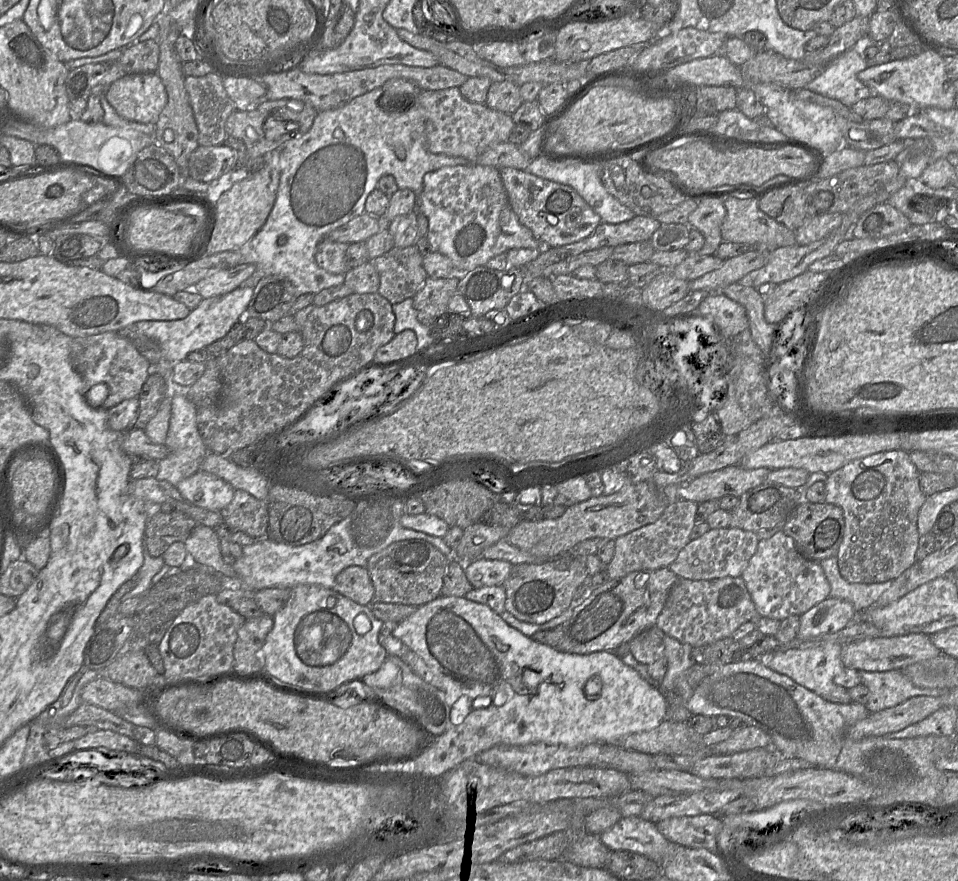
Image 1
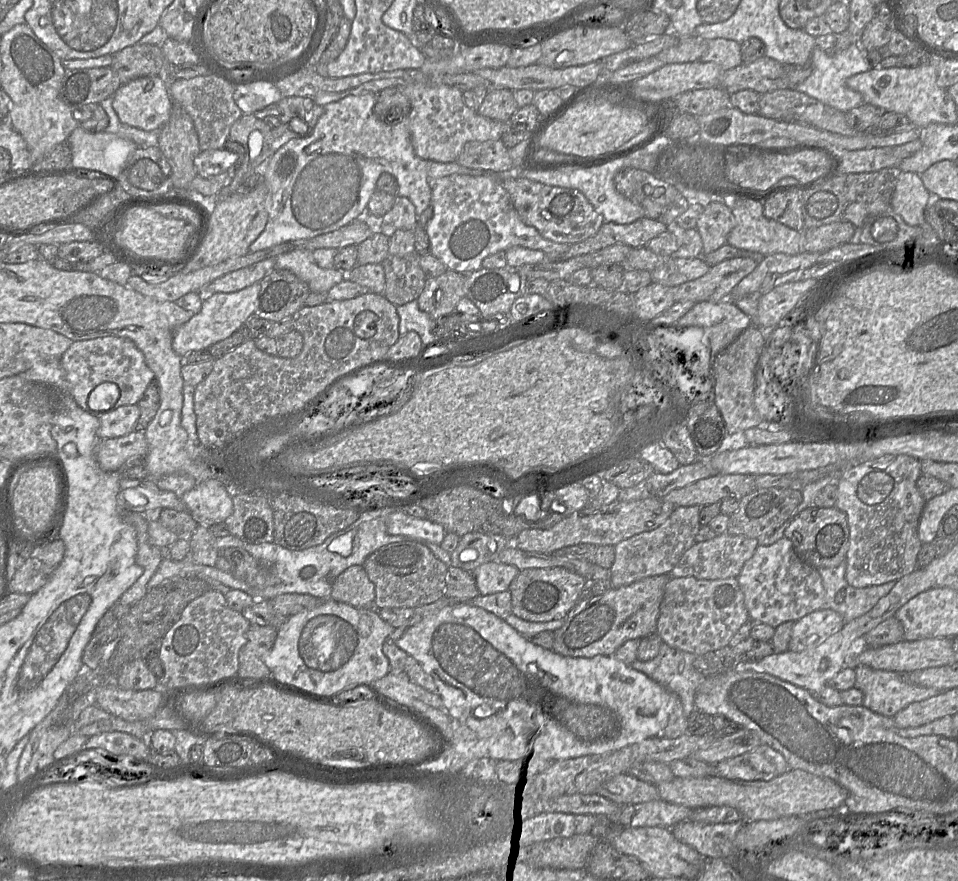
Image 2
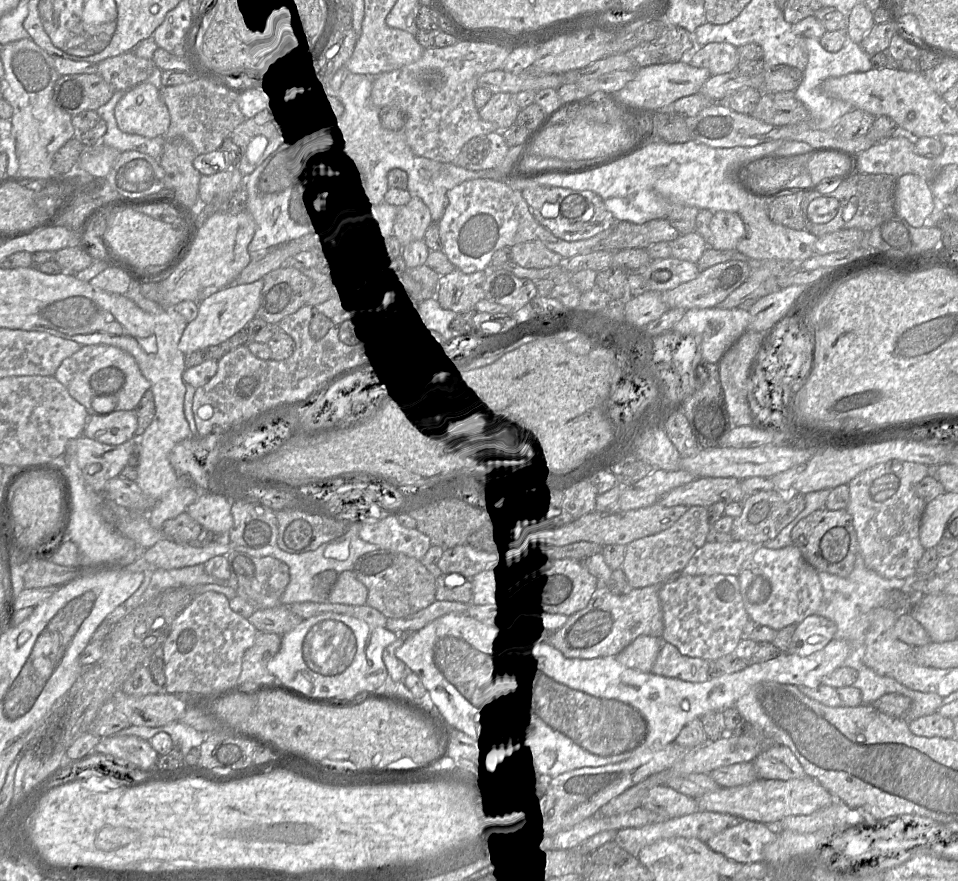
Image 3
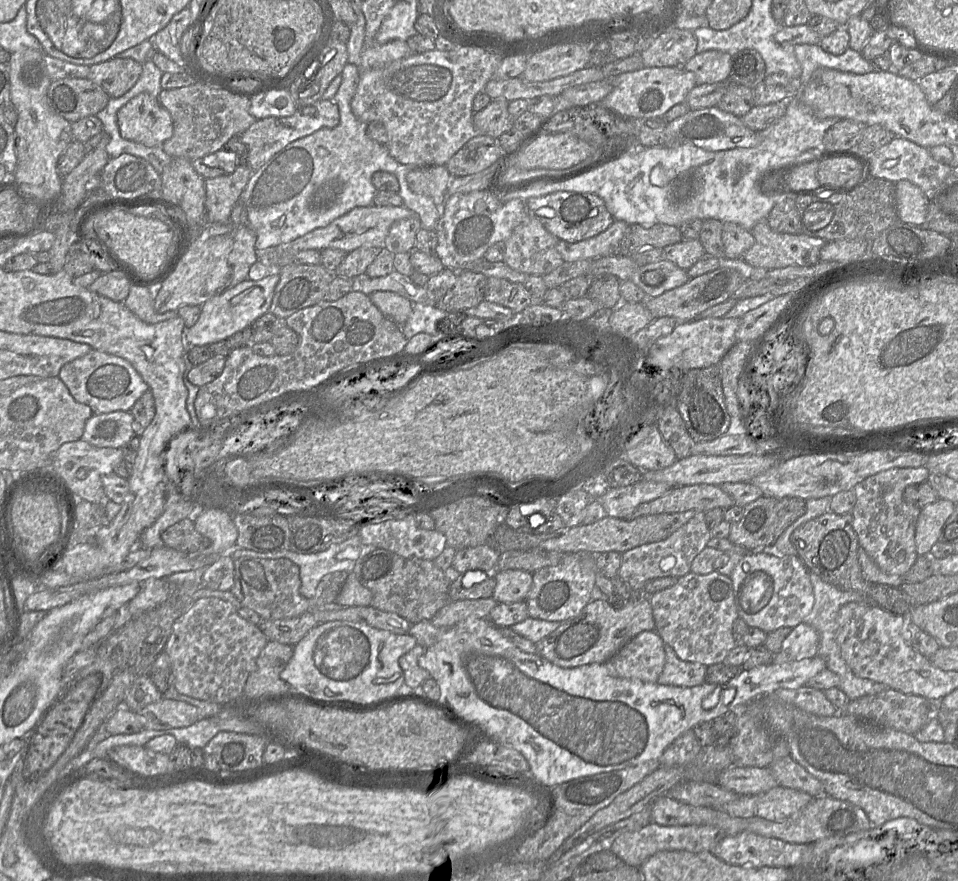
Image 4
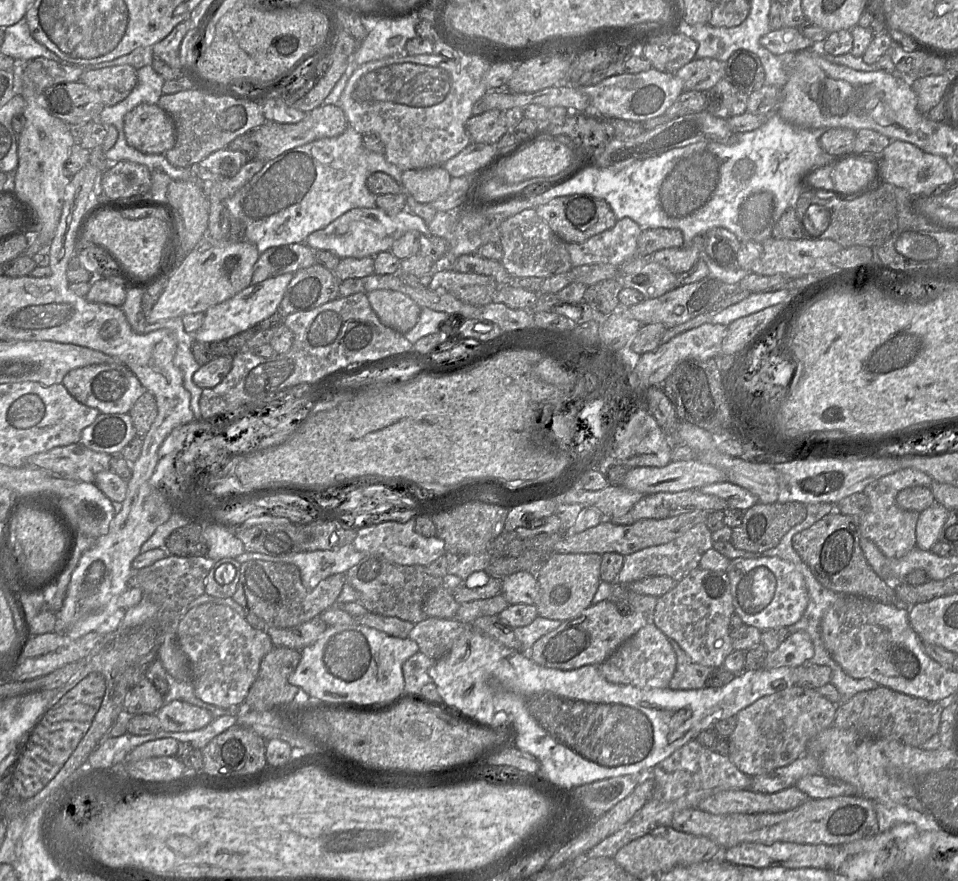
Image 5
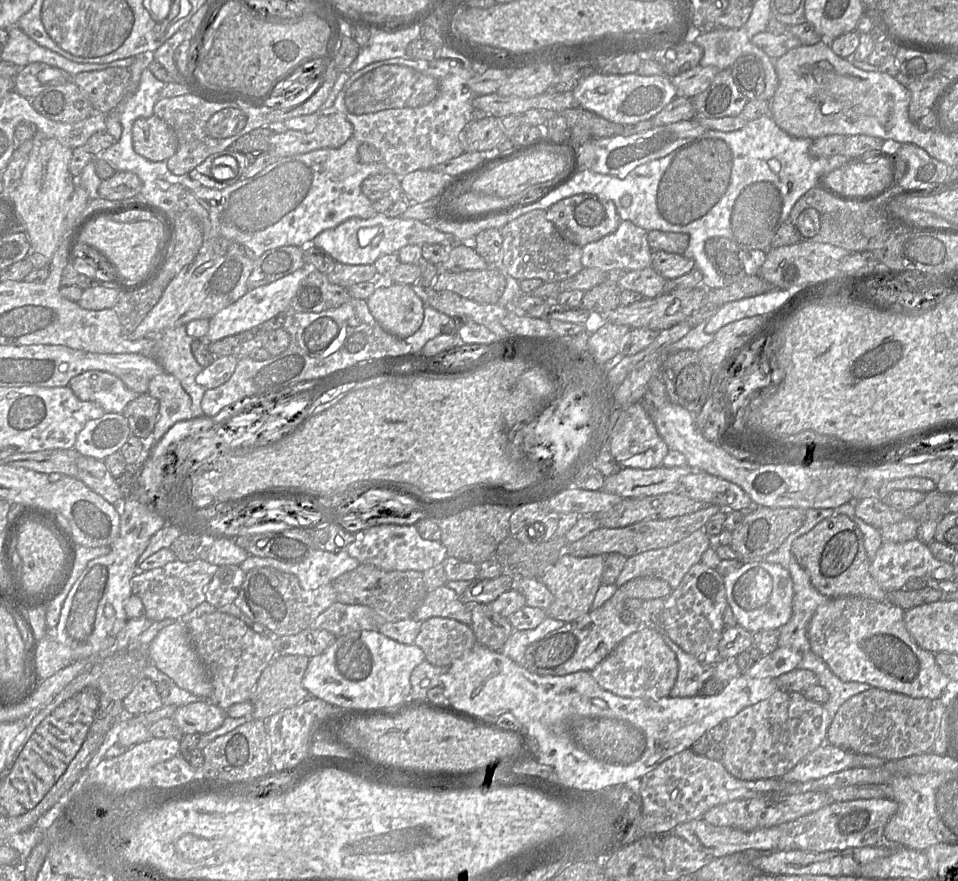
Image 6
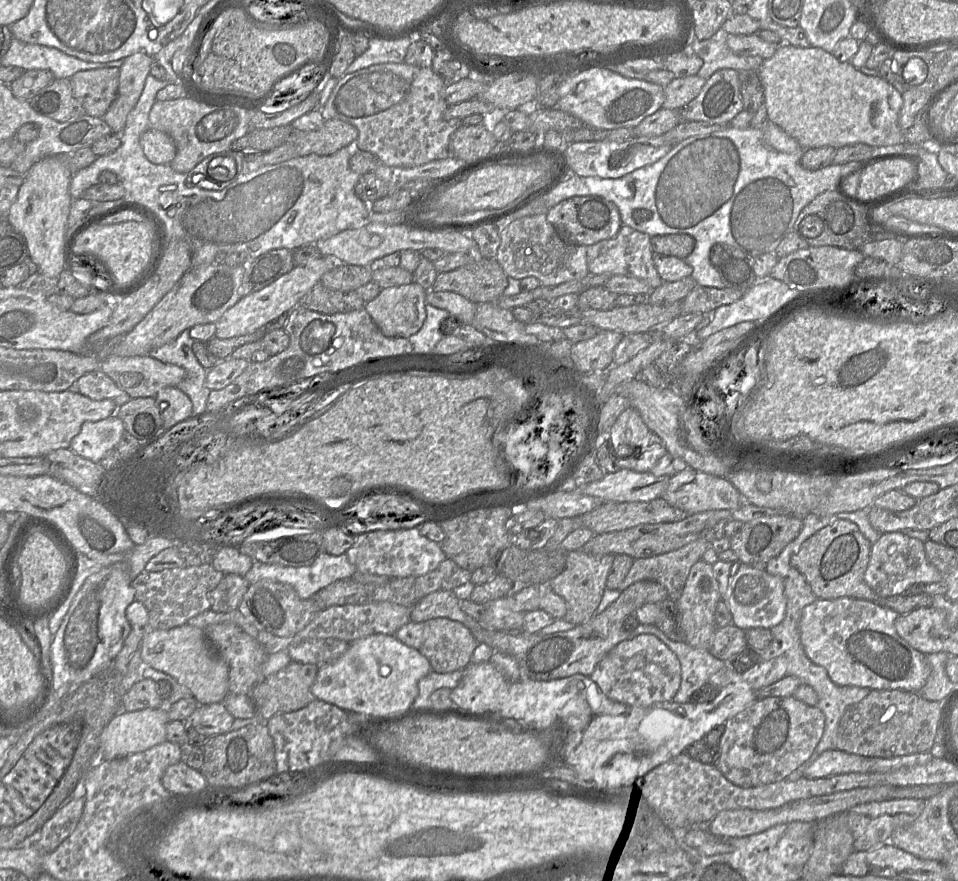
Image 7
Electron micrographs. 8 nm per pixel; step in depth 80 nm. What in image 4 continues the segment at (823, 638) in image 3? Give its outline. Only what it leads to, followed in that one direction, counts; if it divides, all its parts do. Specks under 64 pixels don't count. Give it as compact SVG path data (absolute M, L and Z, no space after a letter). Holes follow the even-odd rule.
M801 622L792 628L784 639L781 650L774 654L772 663L783 664L817 656L819 635L807 623Z

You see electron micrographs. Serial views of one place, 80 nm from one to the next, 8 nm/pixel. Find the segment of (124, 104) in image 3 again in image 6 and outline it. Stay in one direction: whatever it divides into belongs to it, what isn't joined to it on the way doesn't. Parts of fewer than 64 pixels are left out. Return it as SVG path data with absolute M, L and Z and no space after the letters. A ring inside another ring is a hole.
M154 114L135 120L132 143L136 153L153 162L167 161L178 147L173 129Z

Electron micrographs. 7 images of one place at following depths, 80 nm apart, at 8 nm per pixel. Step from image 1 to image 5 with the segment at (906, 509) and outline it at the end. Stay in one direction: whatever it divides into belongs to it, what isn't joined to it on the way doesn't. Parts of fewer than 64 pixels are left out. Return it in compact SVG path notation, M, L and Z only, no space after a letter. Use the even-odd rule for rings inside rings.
M903 468L867 484L863 493L869 499L869 510L864 516L858 518L860 537L873 542L888 559L906 555L916 547L916 525L919 513L900 508L896 503L896 497L907 487L930 487L932 482L932 477L921 470Z

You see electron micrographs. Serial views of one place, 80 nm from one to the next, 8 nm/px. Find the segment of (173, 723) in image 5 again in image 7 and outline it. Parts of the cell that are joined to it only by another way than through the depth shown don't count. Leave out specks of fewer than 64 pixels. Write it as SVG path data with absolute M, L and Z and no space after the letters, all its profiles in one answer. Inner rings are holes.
M221 702L200 705L183 722L187 731L190 727L194 727L198 733L212 737L231 731L234 720L235 718Z

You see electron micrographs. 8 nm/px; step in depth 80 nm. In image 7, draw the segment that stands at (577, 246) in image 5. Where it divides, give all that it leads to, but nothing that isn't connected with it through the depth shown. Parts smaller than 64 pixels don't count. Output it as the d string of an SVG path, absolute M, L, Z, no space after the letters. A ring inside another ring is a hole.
M622 224L618 233L606 240L587 246L587 265L591 274L625 275L645 281L651 289L656 289L664 282L653 262L654 252L651 236Z

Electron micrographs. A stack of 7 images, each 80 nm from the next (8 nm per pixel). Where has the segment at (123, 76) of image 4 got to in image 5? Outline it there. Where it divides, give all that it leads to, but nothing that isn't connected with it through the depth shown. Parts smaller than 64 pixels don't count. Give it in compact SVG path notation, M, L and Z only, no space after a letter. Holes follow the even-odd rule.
M129 64L84 70L80 81L97 92L105 106L125 99L137 84L137 69Z

